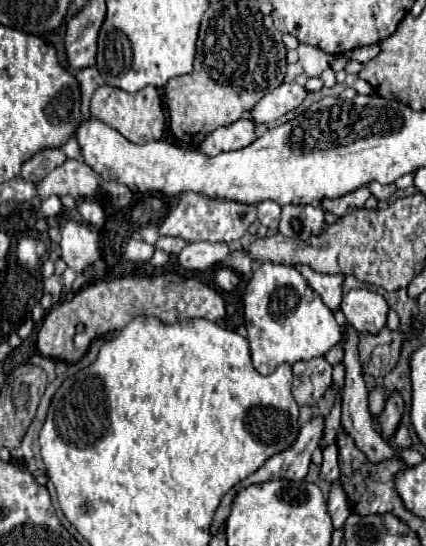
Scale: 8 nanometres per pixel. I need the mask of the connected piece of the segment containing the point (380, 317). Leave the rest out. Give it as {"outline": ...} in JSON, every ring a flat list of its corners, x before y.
{"outline":[[351,289,343,295,341,311,359,333,377,333,387,323,387,301,369,289]]}

